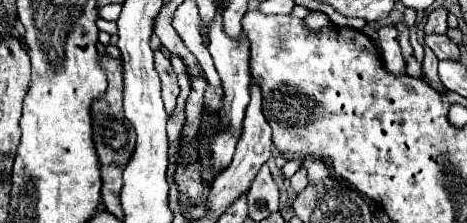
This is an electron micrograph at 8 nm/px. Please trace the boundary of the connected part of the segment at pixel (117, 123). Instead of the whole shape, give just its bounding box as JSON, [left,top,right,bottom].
[91,58,135,166]

